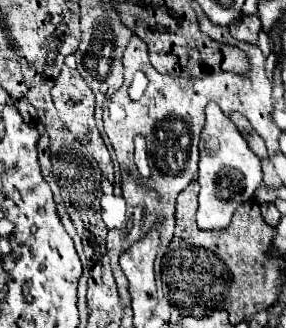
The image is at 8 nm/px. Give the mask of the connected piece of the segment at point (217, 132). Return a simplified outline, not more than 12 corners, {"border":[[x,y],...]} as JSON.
{"border":[[215,102],[199,144],[203,230],[261,184],[261,160]]}

